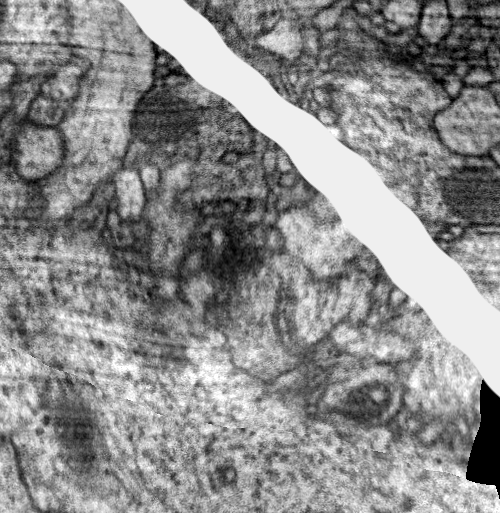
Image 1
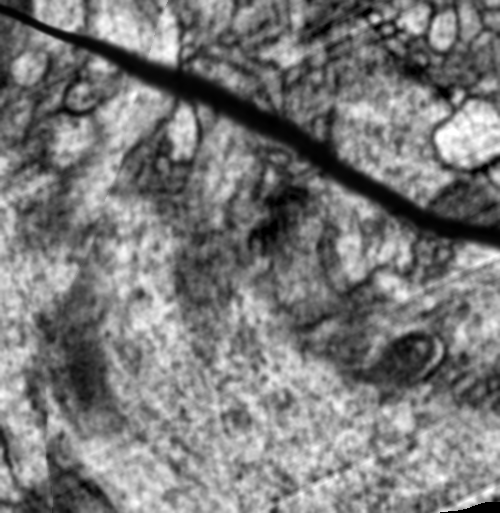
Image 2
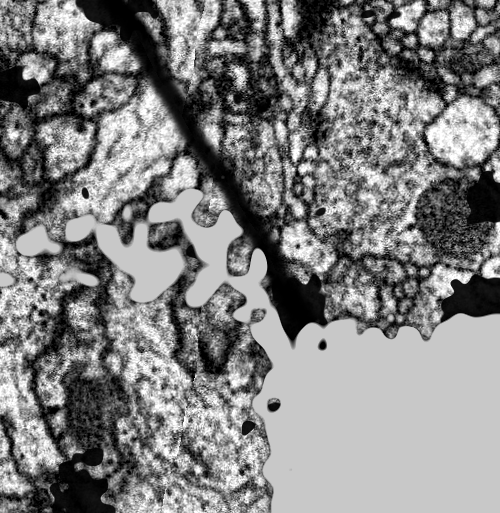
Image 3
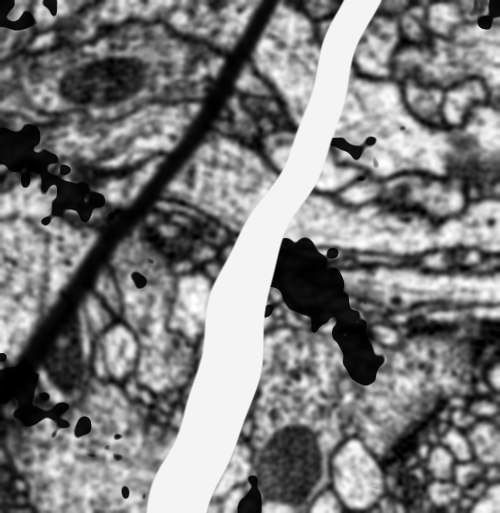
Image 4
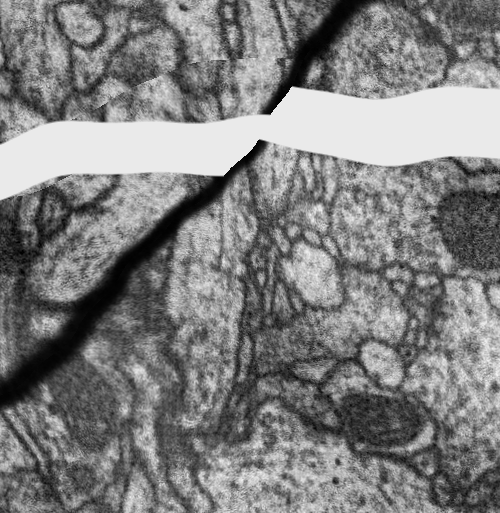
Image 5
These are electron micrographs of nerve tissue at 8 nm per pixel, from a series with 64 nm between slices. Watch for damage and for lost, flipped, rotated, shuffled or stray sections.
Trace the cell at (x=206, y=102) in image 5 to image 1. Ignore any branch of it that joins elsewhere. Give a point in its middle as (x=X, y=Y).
(x=151, y=176)

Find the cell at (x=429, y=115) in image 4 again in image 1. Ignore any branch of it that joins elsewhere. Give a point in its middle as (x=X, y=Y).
(x=43, y=112)

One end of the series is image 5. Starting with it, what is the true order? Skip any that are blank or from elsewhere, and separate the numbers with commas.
5, 4, 3, 2, 1

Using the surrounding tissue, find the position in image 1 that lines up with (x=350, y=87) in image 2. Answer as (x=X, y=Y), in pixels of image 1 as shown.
(x=342, y=68)

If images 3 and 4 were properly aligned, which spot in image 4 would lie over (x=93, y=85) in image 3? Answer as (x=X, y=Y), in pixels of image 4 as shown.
(x=431, y=79)

